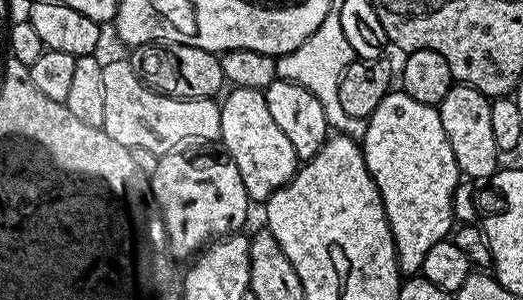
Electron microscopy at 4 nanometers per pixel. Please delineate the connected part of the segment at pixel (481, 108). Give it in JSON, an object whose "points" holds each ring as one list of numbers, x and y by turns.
{"points":[[459,83,453,84,452,89,446,91,446,99,442,99,438,106,446,139,450,139,450,151,454,151,454,159,461,174,473,182,484,181,487,177,488,180,495,178,498,168,498,150,490,119,491,106,492,101,486,95,482,95,474,87]]}

